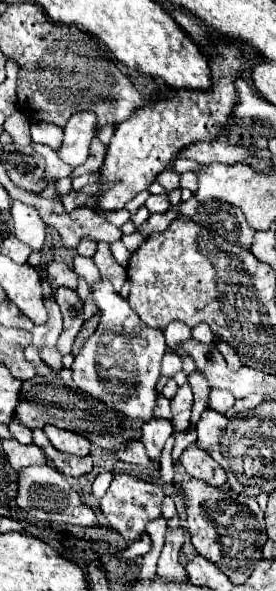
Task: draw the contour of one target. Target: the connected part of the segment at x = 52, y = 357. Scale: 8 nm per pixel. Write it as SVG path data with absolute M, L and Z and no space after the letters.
M42 347L42 349L40 349L40 357L42 357L56 373L60 373L60 369L64 369L64 365L62 365L62 355L58 353L58 349Z

